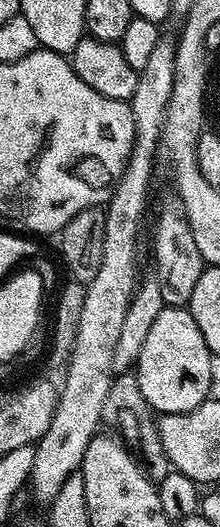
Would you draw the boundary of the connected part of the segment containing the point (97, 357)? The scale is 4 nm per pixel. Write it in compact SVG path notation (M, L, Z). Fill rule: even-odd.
M162 42L155 46L151 53L147 66L137 73L135 82L135 94L128 100L131 106L131 114L135 118L135 138L133 149L129 155L127 166L123 174L117 179L117 185L113 193L109 195L104 205L105 229L103 230L103 262L99 266L99 274L88 281L83 298L83 310L77 319L77 336L73 339L73 350L69 354L67 367L69 373L65 376L65 385L59 388L57 409L51 418L51 426L47 426L47 434L39 438L35 445L35 466L31 466L28 487L33 488L33 496L37 500L52 502L55 494L63 482L72 472L78 471L83 462L83 454L87 454L87 446L98 435L102 427L101 415L103 414L103 402L107 399L107 390L114 378L113 358L118 355L117 343L125 332L125 319L129 316L129 303L134 303L134 289L138 285L137 276L137 235L141 232L141 223L145 220L145 207L149 204L149 183L153 180L153 159L158 159L159 145L161 142L161 130L165 125L165 111L171 102L171 86L175 86L175 50L176 43Z

